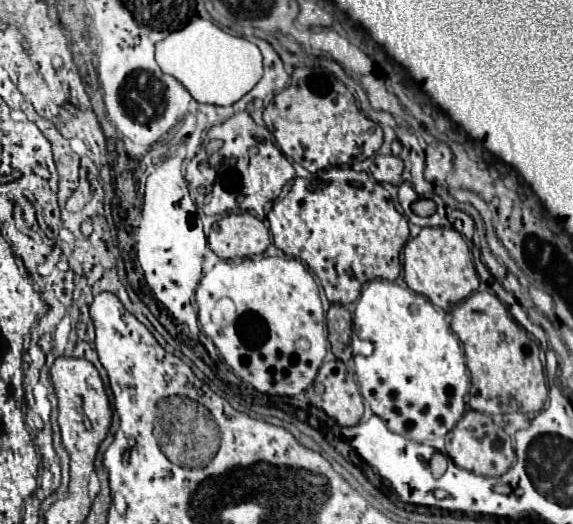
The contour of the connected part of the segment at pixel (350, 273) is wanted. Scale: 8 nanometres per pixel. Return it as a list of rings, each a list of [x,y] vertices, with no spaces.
[[[332,167],[312,179],[296,177],[290,193],[282,201],[276,201],[266,217],[270,221],[274,245],[310,267],[310,271],[320,279],[330,303],[346,305],[360,295],[366,281],[376,277],[394,281],[400,275],[400,251],[410,237],[408,221],[396,211],[390,193],[364,171]]]

